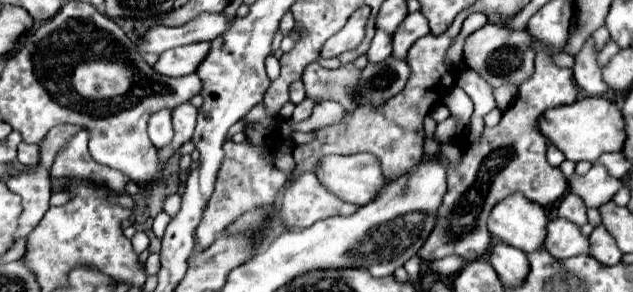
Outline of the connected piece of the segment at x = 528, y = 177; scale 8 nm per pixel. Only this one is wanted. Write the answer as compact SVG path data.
M538 54L534 74L520 86L516 100L502 114L502 120L492 128L484 126L480 140L474 146L468 146L468 142L464 140L460 142L462 156L458 166L452 166L442 156L422 156L422 162L440 160L446 166L448 174L448 190L438 208L434 230L430 232L430 238L424 242L424 246L418 250L422 260L432 262L456 254L462 256L466 262L472 262L484 256L492 242L486 226L490 210L514 192L520 192L528 200L542 206L562 198L562 194L568 190L568 180L564 178L560 168L550 166L546 160L548 140L538 130L538 118L550 108L574 104L576 98L578 86L572 78L572 70L558 68L548 54Z

